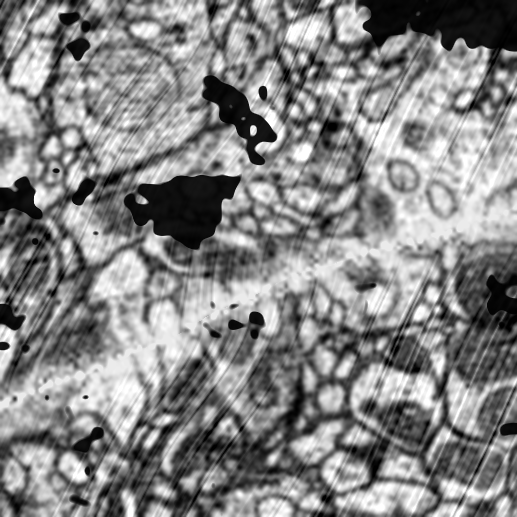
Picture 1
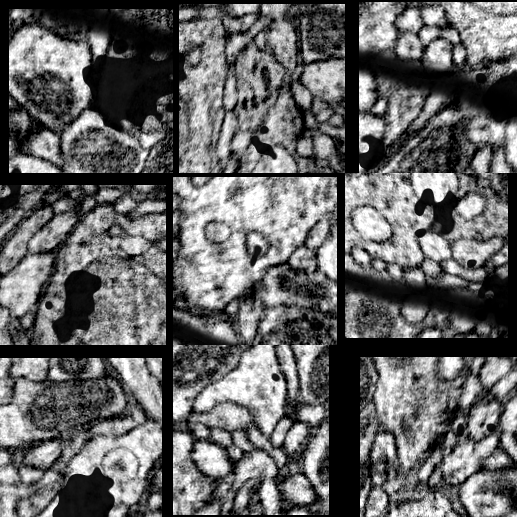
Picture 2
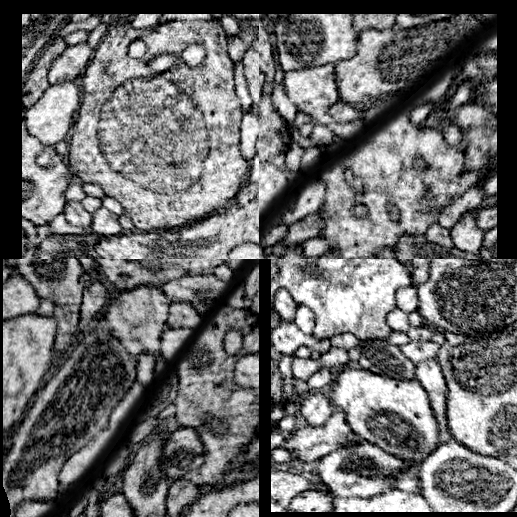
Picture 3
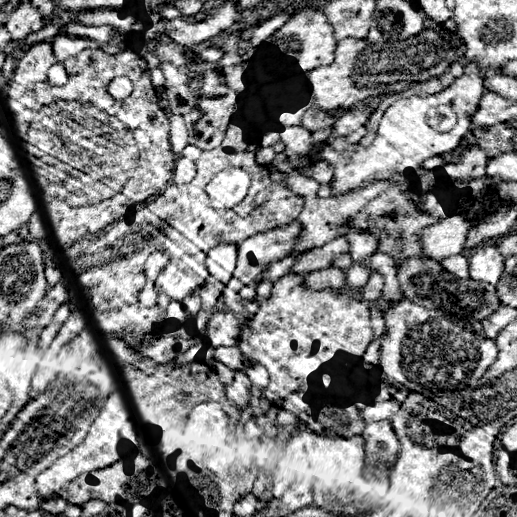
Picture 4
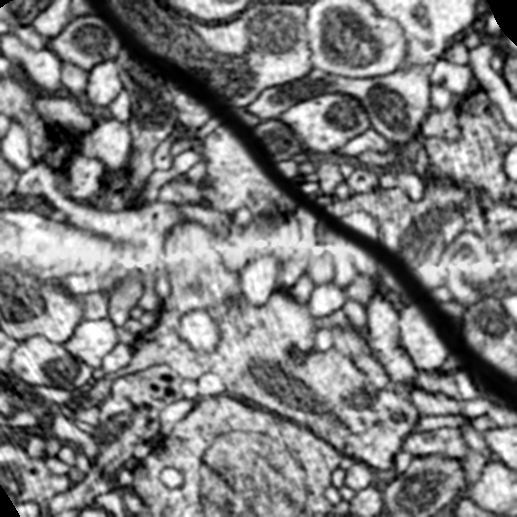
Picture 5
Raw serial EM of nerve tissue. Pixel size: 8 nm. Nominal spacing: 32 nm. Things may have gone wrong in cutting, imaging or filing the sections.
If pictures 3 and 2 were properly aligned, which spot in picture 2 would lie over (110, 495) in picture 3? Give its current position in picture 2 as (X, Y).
(289, 471)

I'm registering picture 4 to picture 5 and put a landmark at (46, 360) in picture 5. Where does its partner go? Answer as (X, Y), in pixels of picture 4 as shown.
(301, 50)

